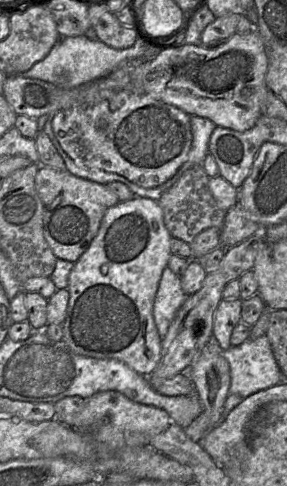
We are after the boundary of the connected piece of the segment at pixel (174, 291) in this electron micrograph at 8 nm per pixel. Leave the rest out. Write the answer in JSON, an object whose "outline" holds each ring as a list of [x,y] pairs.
{"outline":[[[167,266],[162,272],[153,305],[153,317],[161,338],[167,334],[171,322],[187,297],[181,286],[181,277]]]}

